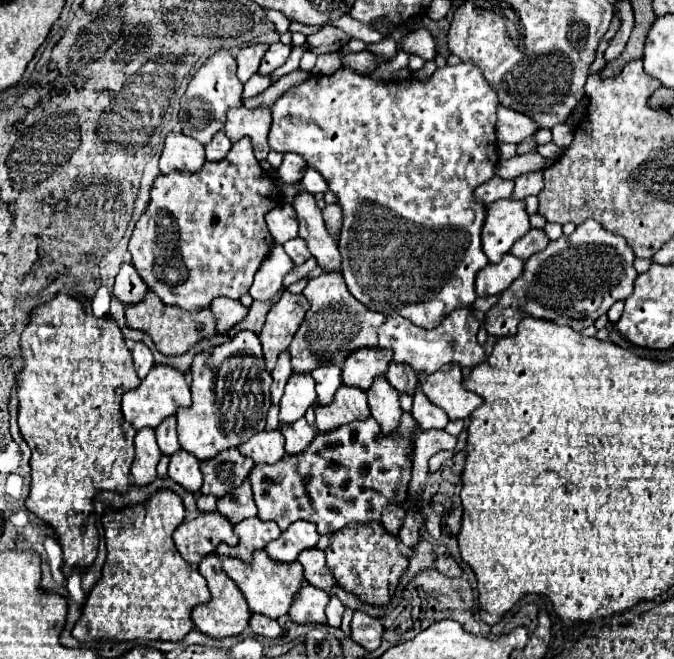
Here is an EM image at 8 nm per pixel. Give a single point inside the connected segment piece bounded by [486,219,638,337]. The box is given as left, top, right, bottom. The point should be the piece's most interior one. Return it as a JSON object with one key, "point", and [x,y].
{"point":[575,279]}

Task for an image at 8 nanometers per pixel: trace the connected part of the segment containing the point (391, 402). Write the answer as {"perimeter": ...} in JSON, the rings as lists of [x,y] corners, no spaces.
{"perimeter":[[[384,375],[376,377],[374,383],[366,389],[370,413],[380,421],[384,433],[392,433],[396,425],[400,423],[400,403],[398,403],[398,391],[392,389],[388,379]]]}

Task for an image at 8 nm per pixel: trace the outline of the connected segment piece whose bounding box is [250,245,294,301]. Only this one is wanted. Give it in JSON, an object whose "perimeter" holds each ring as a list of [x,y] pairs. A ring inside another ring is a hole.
{"perimeter":[[[272,245],[270,253],[264,257],[264,261],[254,277],[254,283],[250,287],[252,299],[272,301],[276,297],[276,293],[282,289],[284,275],[292,267],[294,267],[294,263],[292,263],[292,259],[288,259],[284,249],[280,245]]]}

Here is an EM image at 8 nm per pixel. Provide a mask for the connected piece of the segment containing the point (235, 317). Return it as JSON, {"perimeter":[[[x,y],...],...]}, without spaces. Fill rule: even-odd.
{"perimeter":[[[216,297],[210,303],[208,309],[216,317],[216,331],[228,331],[238,321],[242,321],[244,315],[246,315],[246,311],[248,311],[240,301],[228,299],[228,297]]]}

